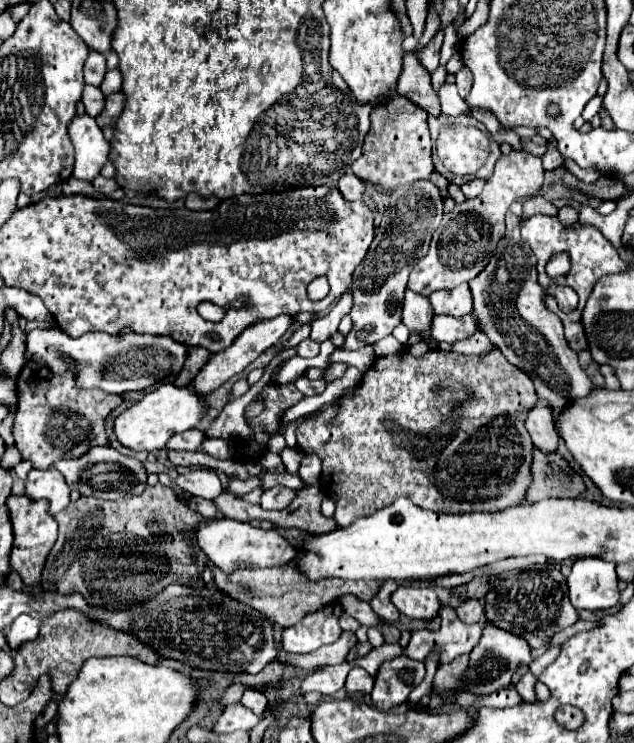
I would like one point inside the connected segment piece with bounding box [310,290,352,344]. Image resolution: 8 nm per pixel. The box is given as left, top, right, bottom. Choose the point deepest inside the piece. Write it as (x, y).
(322, 328)

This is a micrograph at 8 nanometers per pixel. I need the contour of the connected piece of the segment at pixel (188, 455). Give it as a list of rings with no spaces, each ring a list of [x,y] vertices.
[[[168,450],[168,458],[174,466],[210,466],[210,468],[220,468],[222,460],[216,460],[204,452],[180,452],[180,450]]]

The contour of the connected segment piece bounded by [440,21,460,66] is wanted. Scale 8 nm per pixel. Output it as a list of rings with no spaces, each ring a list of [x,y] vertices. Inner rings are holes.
[[[453,21],[444,29],[444,40],[440,50],[440,65],[445,66],[454,52],[459,49],[460,42]]]

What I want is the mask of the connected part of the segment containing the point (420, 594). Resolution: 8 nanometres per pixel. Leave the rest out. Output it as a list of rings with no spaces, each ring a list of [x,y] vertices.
[[[400,586],[392,594],[392,602],[408,618],[430,620],[430,618],[438,616],[438,610],[440,610],[440,600],[438,600],[434,588]]]

